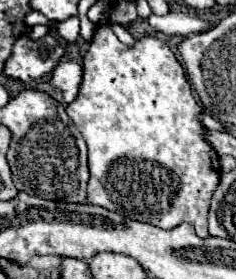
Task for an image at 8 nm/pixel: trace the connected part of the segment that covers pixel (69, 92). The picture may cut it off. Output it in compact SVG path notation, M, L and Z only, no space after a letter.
M61 61L55 67L49 83L53 87L57 87L57 89L63 91L65 103L71 103L77 97L77 93L79 93L79 85L81 85L81 65L75 63L75 61Z

